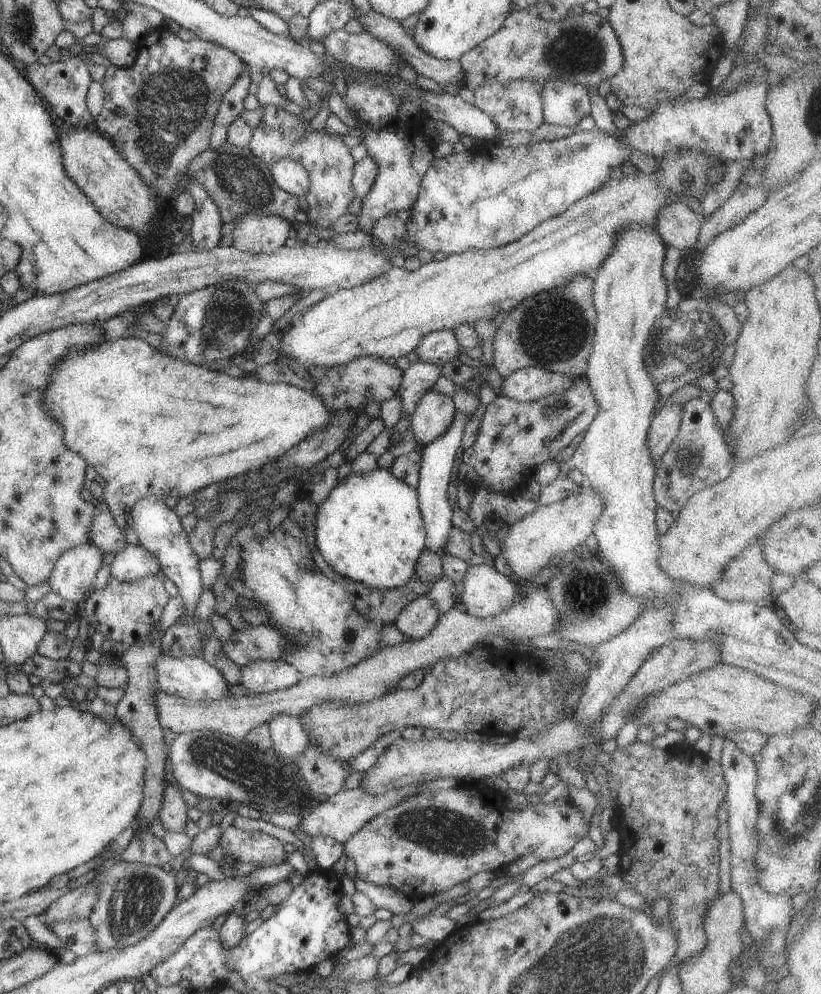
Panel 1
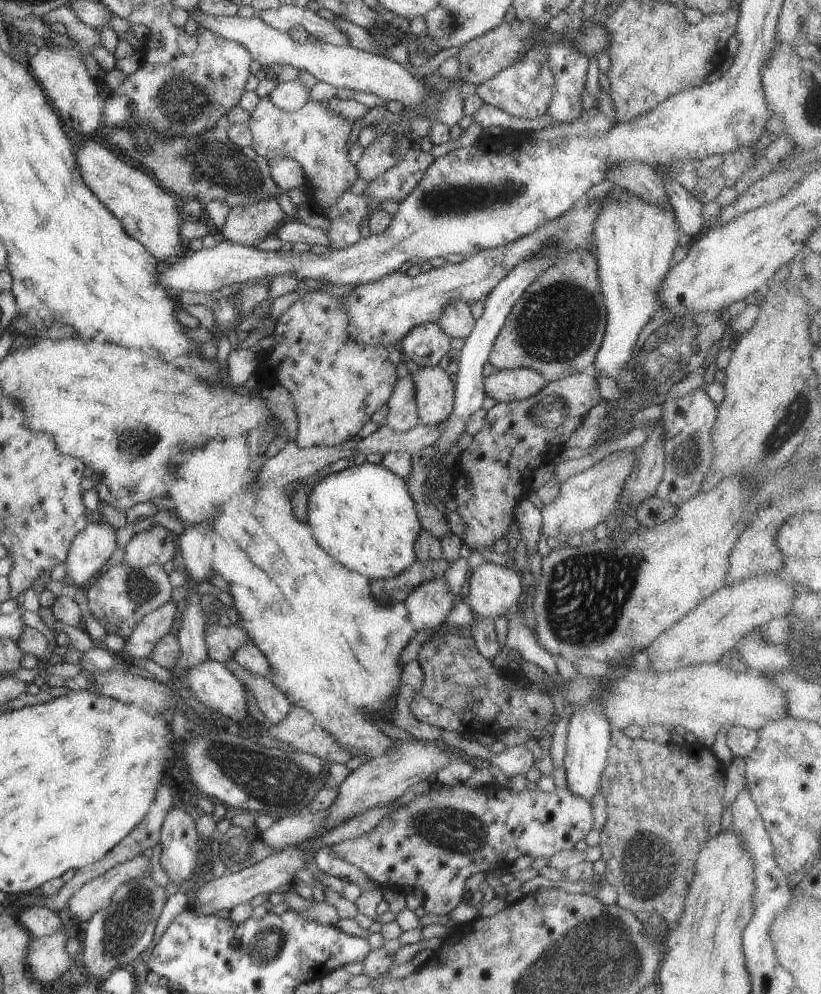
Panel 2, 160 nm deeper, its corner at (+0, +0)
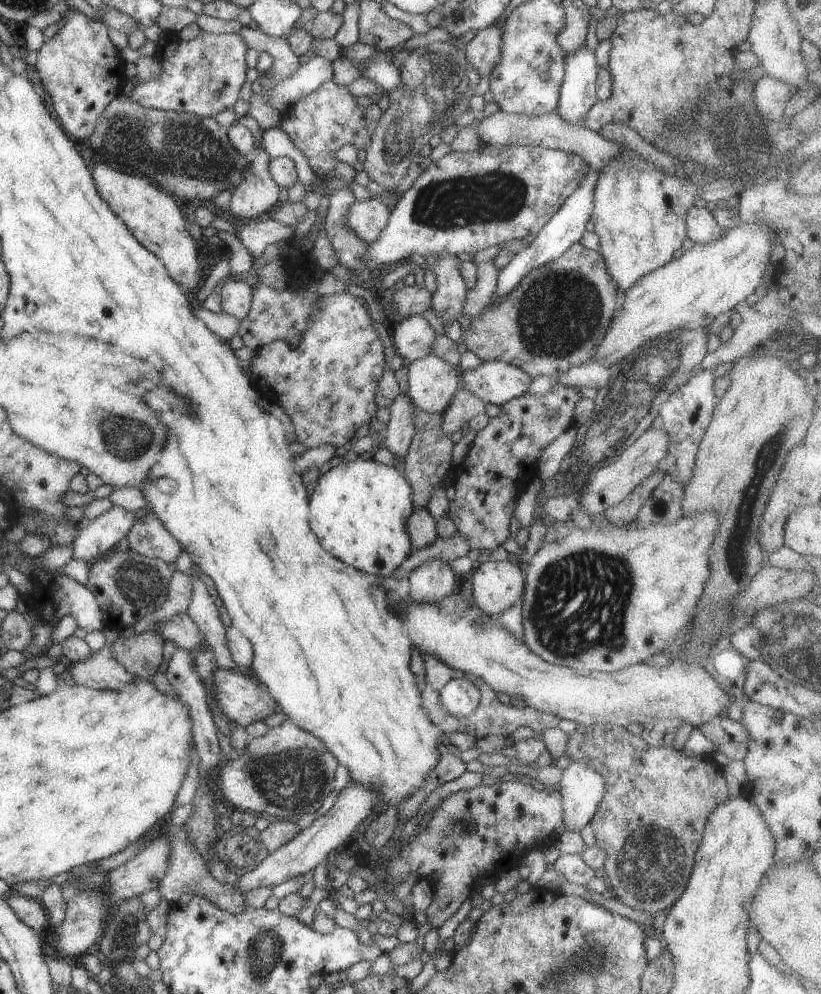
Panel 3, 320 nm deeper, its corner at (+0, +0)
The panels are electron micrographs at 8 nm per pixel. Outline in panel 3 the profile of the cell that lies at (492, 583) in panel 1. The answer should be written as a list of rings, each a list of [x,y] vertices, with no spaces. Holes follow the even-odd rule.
[[[483,558],[472,573],[474,603],[491,615],[500,616],[525,593],[522,567],[507,560]]]

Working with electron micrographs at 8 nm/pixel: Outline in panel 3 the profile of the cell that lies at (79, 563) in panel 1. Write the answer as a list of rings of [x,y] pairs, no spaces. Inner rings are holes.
[[[114,505],[109,511],[100,515],[93,522],[86,523],[74,539],[74,559],[85,560],[88,564],[94,563],[100,556],[107,555],[115,550],[116,544],[124,538],[133,527],[134,516],[137,512],[128,511],[121,506]]]

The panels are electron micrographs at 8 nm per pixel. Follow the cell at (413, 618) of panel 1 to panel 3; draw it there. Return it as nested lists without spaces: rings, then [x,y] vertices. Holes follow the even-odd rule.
[[[440,559],[424,561],[409,572],[410,598],[422,604],[432,604],[456,590],[459,578],[447,562]]]

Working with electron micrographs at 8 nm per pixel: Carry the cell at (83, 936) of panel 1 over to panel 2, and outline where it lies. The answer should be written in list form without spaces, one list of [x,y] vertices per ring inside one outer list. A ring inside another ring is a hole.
[[[40,905],[23,908],[19,912],[18,920],[33,937],[53,935],[57,930],[64,929],[58,913]]]

